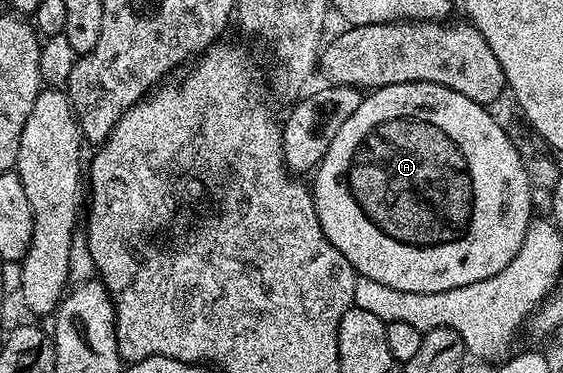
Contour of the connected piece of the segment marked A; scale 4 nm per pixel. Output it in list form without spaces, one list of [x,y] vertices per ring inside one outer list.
[[[410,82],[370,91],[357,112],[353,112],[353,116],[341,124],[337,136],[333,136],[329,144],[326,156],[314,171],[313,193],[317,218],[321,220],[321,228],[329,244],[333,244],[333,248],[337,248],[337,252],[349,260],[356,275],[378,280],[401,292],[449,292],[453,288],[465,288],[465,284],[477,284],[477,280],[489,280],[489,276],[497,276],[497,272],[501,272],[501,268],[505,268],[505,264],[517,256],[517,248],[521,248],[521,240],[525,240],[525,232],[533,217],[531,185],[525,164],[511,143],[510,133],[505,126],[503,130],[502,124],[491,112],[488,107],[469,100],[469,96],[461,96],[461,92],[453,92],[449,88],[428,82]]]

